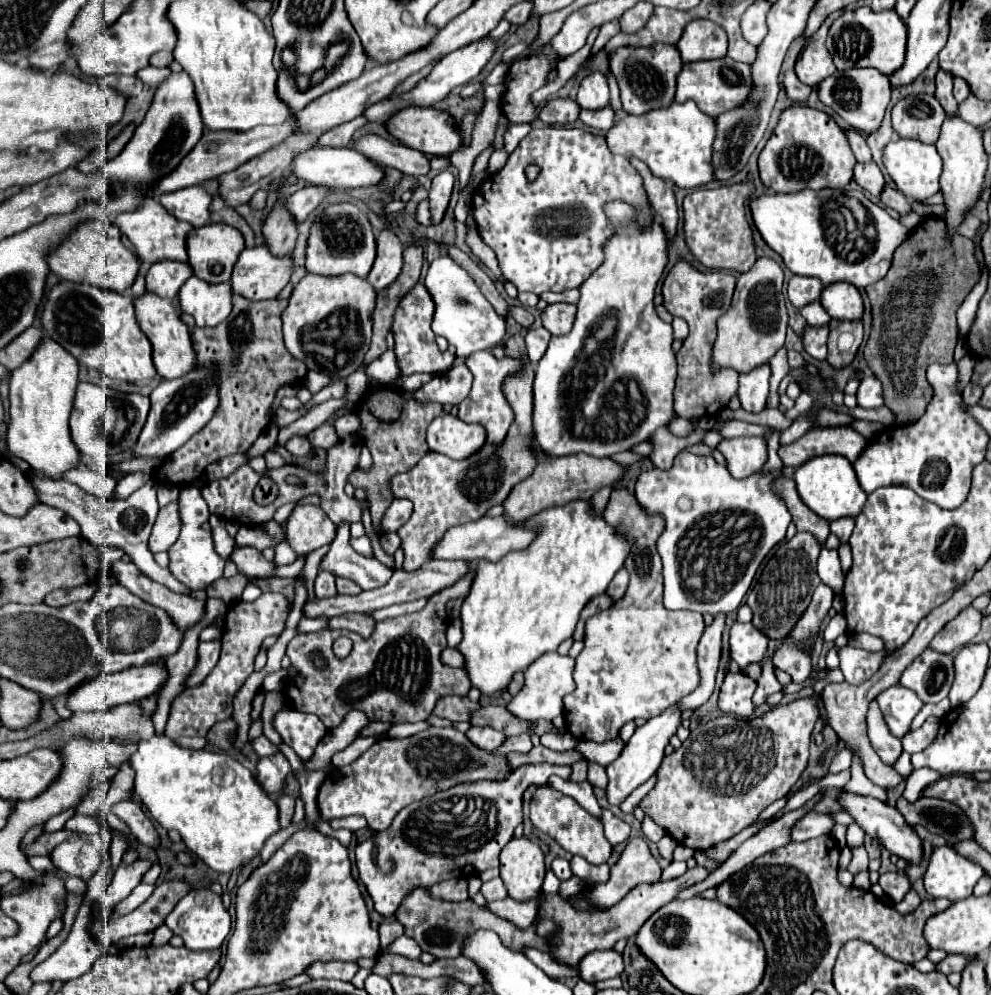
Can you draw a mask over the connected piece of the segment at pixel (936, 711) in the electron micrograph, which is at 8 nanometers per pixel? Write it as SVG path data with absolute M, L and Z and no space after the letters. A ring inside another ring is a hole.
M945 698L937 704L924 704L923 708L913 719L910 729L917 729L917 727L921 727L923 722L925 722L926 718L929 716L943 718L943 716L948 714L951 710L952 707L949 698Z

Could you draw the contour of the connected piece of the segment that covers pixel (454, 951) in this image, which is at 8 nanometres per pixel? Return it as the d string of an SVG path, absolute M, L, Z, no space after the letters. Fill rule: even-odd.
M423 886L413 888L403 898L403 902L399 904L399 908L395 910L393 916L399 924L403 924L405 936L413 938L421 946L423 952L429 952L435 958L457 958L461 954L461 934L465 934L465 930L477 930L477 928L497 932L499 938L505 942L505 946L511 946L517 952L523 946L533 946L533 948L539 948L539 950L545 948L545 946L537 946L537 942L541 942L541 938L537 938L537 934L535 934L535 924L527 930L519 930L517 926L513 926L505 918L495 916L489 908L477 906L473 900L447 902L447 900L441 900L441 898L433 898L429 894L429 890L423 888Z

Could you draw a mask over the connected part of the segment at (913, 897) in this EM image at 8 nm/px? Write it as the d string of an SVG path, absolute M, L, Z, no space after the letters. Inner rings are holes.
M911 888L911 890L905 894L905 898L895 904L895 908L897 908L901 914L907 914L907 912L913 912L913 910L919 906L919 902L921 902L921 898L919 898L917 892Z

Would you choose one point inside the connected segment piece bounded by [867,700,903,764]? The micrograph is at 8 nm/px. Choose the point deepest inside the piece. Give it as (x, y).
(888, 746)

